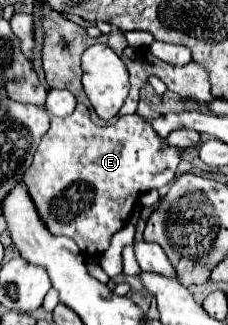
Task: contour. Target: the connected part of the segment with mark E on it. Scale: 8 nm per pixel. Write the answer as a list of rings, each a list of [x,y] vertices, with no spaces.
[[[77,103],[69,117],[51,117],[51,127],[41,137],[33,163],[25,171],[23,181],[53,235],[71,237],[87,257],[99,257],[109,247],[113,233],[119,231],[131,217],[139,197],[149,189],[161,189],[173,181],[183,153],[185,149],[169,145],[139,115],[121,115],[115,125],[97,127],[89,119],[87,105]]]

